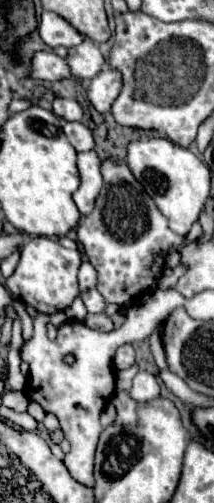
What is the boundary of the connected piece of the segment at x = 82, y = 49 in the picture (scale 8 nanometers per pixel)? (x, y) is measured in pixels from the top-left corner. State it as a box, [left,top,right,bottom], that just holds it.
[67,40,105,80]

